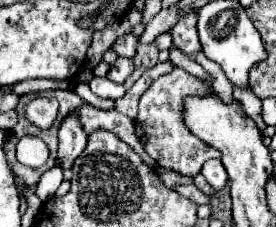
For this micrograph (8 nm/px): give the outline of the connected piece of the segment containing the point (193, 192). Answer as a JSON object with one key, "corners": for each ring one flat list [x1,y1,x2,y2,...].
{"corners":[[190,183,190,185,184,185,184,187,178,187,176,189,180,195,184,195,184,197,188,197,190,201,194,201,196,205,208,205,210,203,210,197,208,195,204,195,194,183]]}

